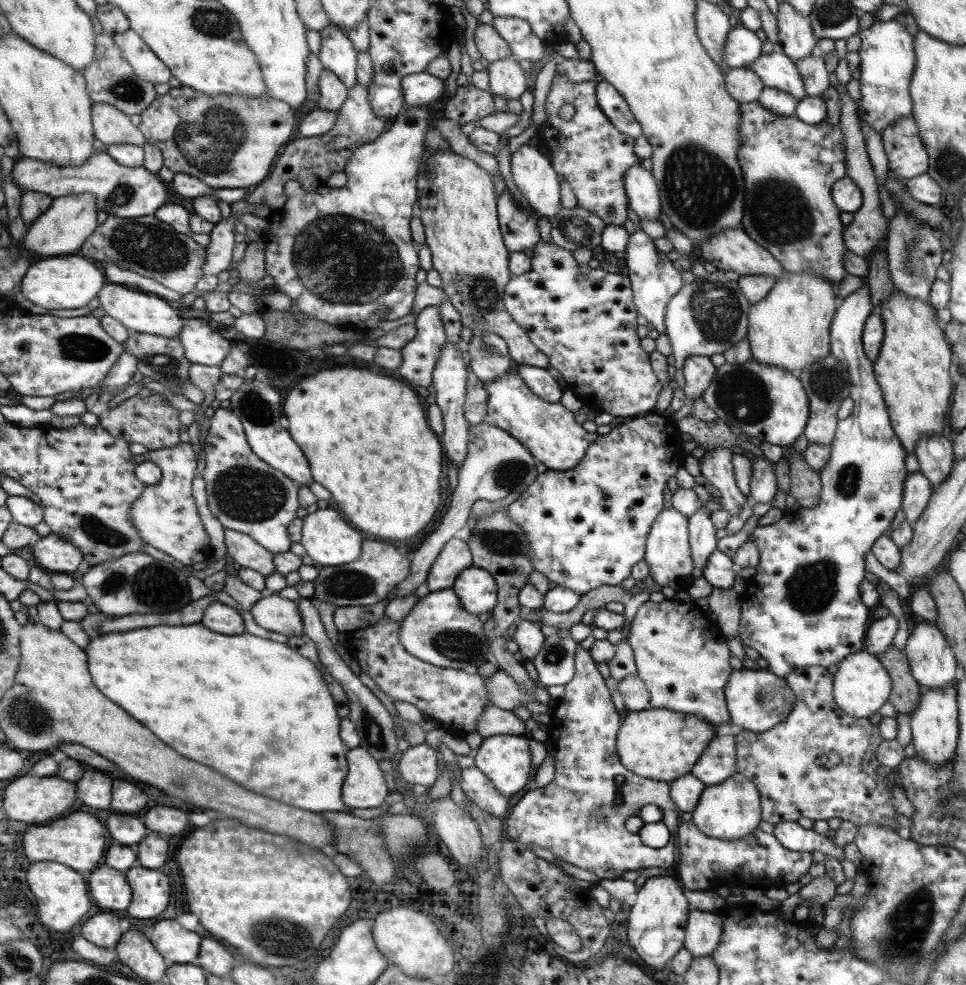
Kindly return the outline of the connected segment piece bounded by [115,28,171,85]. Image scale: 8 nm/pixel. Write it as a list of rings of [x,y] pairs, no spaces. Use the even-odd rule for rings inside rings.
[[[128,28],[128,32],[116,35],[115,40],[138,77],[153,85],[166,84],[170,80],[171,69],[135,30]]]

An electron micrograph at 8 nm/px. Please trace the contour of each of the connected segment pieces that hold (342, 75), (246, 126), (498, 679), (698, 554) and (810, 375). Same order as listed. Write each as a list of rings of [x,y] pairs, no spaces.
[[[328,26],[320,30],[320,43],[322,48],[318,54],[323,67],[332,71],[350,89],[358,81],[359,51],[350,36],[342,32],[338,26]]]
[[[184,85],[172,87],[166,95],[157,96],[140,116],[141,123],[137,127],[146,137],[146,142],[156,145],[162,151],[163,166],[174,173],[198,177],[215,190],[248,188],[266,180],[272,170],[274,158],[278,156],[278,152],[282,152],[280,148],[289,143],[296,128],[290,105],[267,93],[260,97],[224,93],[207,95]]]
[[[498,670],[487,678],[487,687],[491,705],[504,711],[514,711],[514,708],[523,706],[523,688],[506,671]]]
[[[703,505],[700,510],[696,510],[696,514],[692,514],[688,518],[691,554],[695,567],[700,570],[704,568],[710,554],[717,549],[716,543],[719,540],[716,538],[717,528],[714,526],[710,514],[711,512]]]
[[[828,354],[822,360],[816,360],[814,364],[806,366],[804,370],[800,370],[799,372],[800,382],[803,383],[804,390],[807,391],[808,402],[811,403],[811,418],[807,422],[804,436],[812,444],[831,446],[836,430],[838,429],[840,405],[851,396],[852,382],[848,368],[844,366],[844,362],[840,362],[838,358],[834,358],[832,354]]]

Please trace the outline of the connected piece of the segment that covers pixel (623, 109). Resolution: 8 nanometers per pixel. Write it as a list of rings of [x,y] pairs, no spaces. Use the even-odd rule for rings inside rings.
[[[603,80],[598,83],[598,101],[604,113],[618,130],[632,135],[633,139],[643,134],[642,126],[636,120],[636,116],[632,114],[628,103],[609,82]]]

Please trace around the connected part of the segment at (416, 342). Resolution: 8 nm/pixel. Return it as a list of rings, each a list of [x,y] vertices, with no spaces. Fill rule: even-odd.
[[[436,305],[423,308],[417,315],[416,337],[402,349],[402,364],[396,368],[404,380],[428,388],[436,360],[447,344],[442,316]]]

